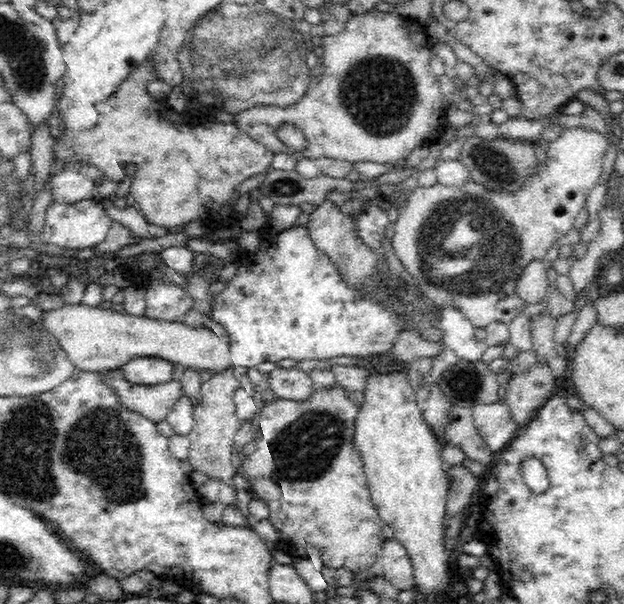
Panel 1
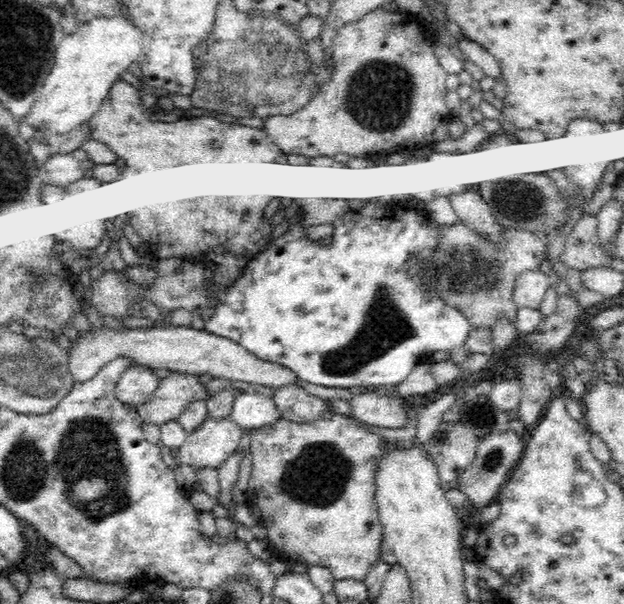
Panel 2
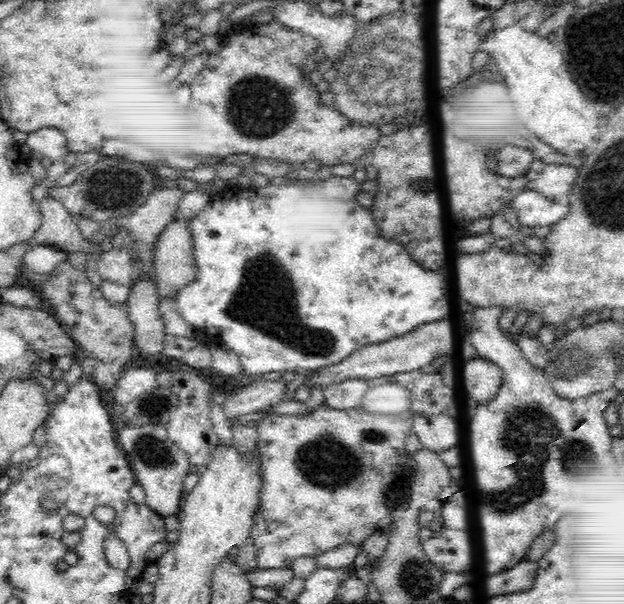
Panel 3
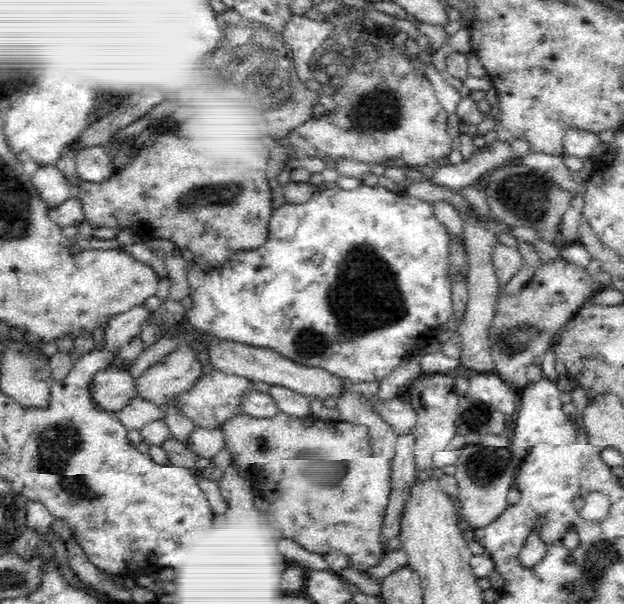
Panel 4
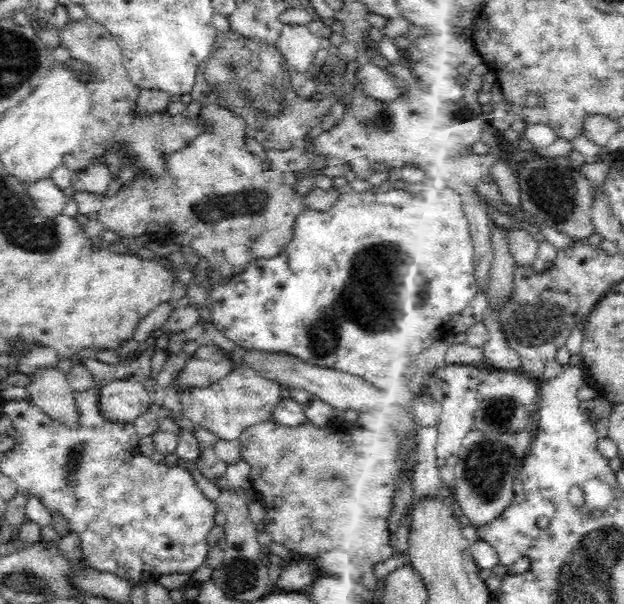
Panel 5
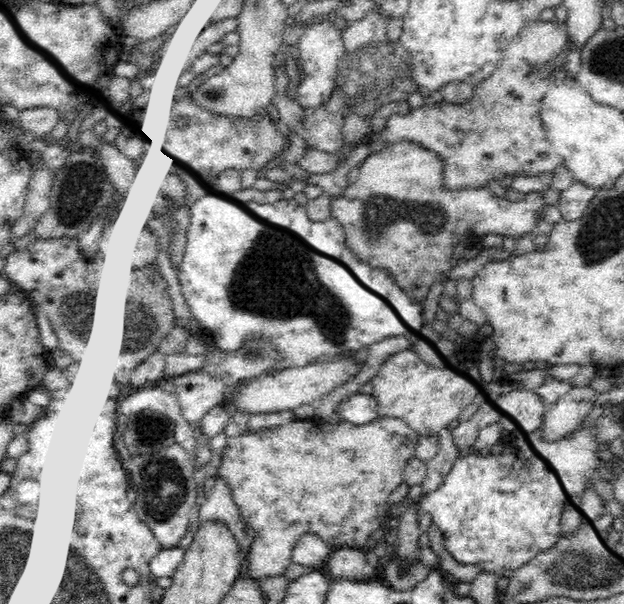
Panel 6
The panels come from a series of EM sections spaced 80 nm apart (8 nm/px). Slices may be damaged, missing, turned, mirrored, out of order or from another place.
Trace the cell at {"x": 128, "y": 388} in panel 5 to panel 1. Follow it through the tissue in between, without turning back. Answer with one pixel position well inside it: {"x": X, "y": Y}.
{"x": 143, "y": 372}

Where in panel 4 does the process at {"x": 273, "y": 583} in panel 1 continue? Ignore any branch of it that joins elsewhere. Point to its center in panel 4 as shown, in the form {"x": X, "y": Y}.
{"x": 329, "y": 593}

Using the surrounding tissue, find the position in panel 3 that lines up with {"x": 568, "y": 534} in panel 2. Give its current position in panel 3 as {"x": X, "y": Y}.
{"x": 69, "y": 517}

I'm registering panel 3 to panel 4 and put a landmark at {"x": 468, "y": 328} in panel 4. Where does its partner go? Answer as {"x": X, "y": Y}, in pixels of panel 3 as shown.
{"x": 161, "y": 325}

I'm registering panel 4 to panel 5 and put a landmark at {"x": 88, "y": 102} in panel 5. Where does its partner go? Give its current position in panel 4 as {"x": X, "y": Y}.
{"x": 90, "y": 93}

